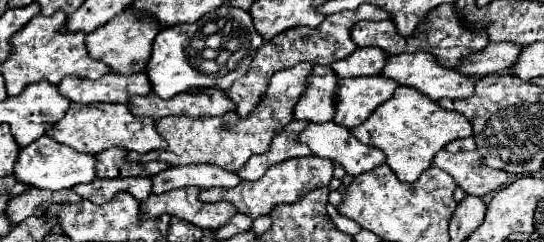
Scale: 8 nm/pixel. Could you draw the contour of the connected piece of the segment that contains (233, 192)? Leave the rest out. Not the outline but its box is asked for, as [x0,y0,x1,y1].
[199,155,333,219]

